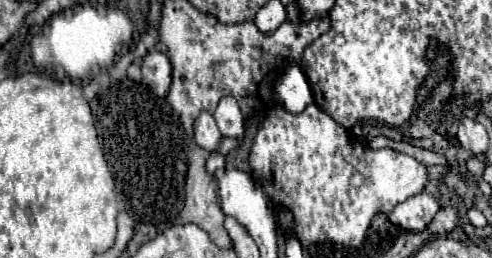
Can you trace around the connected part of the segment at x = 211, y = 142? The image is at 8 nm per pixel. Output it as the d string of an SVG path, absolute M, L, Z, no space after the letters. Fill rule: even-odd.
M204 111L204 113L196 119L196 123L194 123L194 139L196 139L196 143L198 143L202 149L210 151L212 155L218 153L218 145L220 145L222 135L220 135L216 123L214 123L212 113Z

